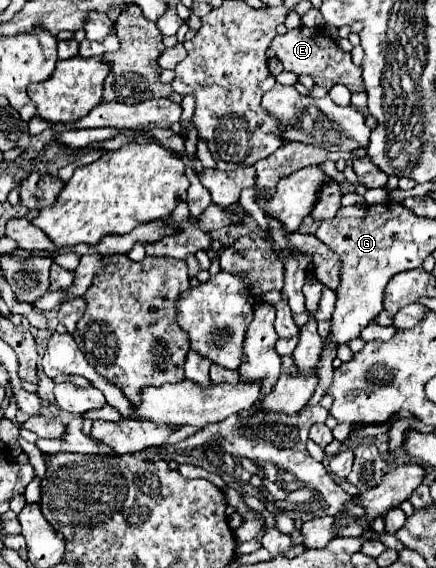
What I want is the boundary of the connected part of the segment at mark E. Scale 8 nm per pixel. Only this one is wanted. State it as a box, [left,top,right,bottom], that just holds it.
[271,26,363,92]

